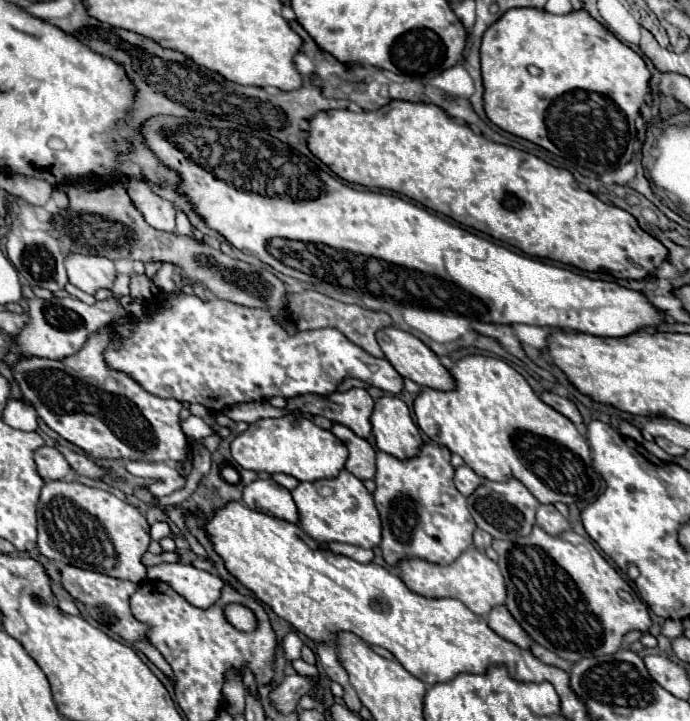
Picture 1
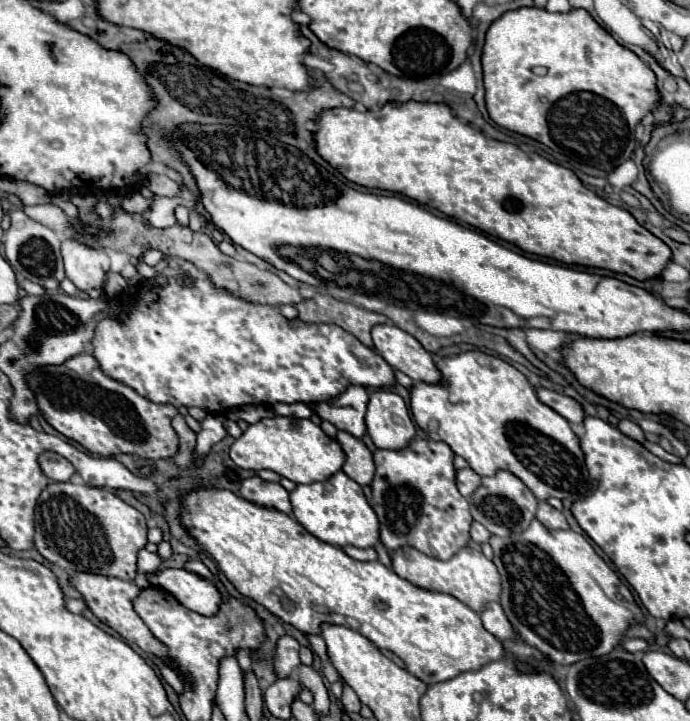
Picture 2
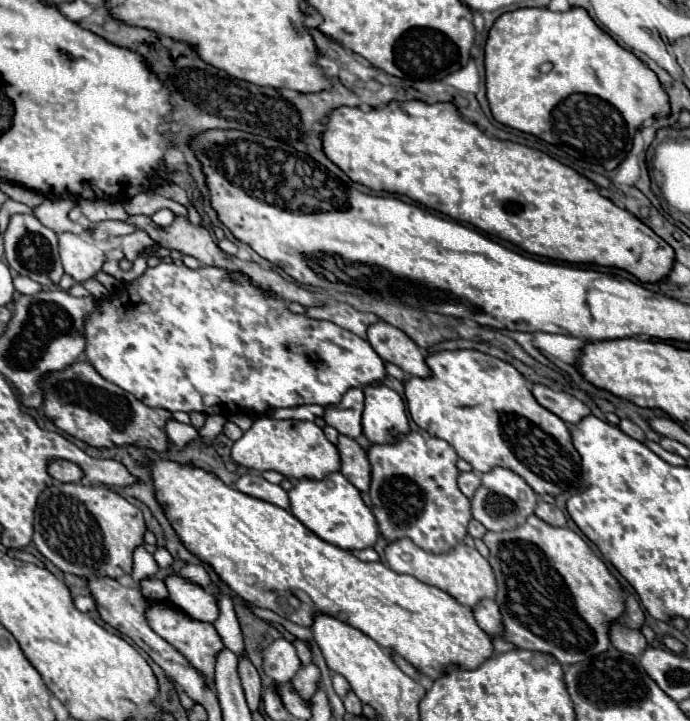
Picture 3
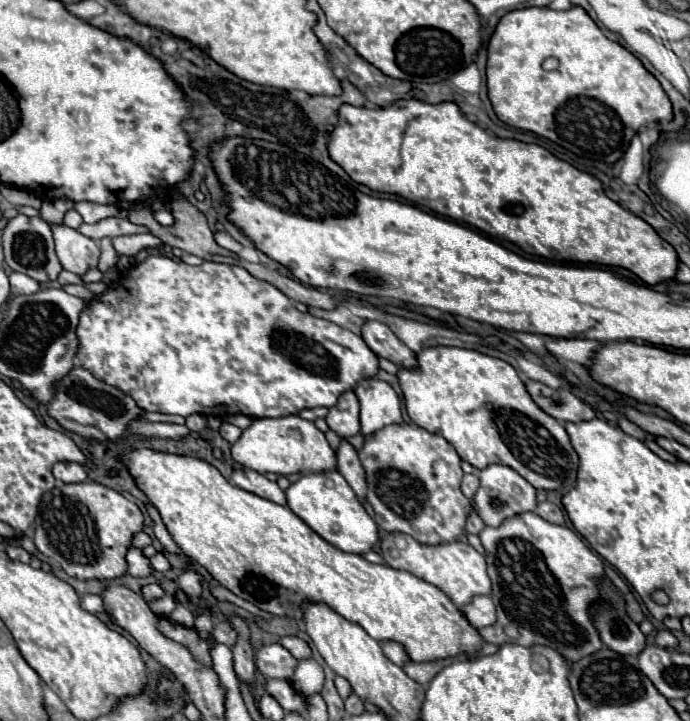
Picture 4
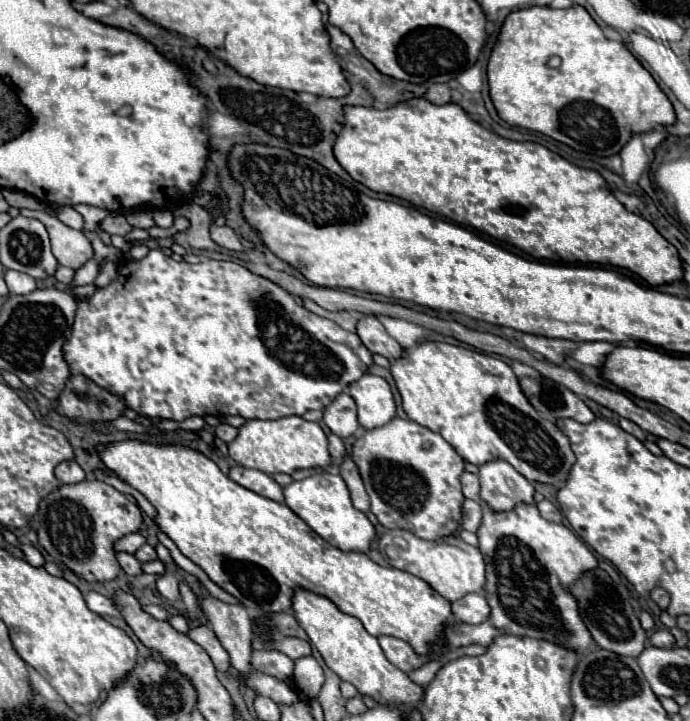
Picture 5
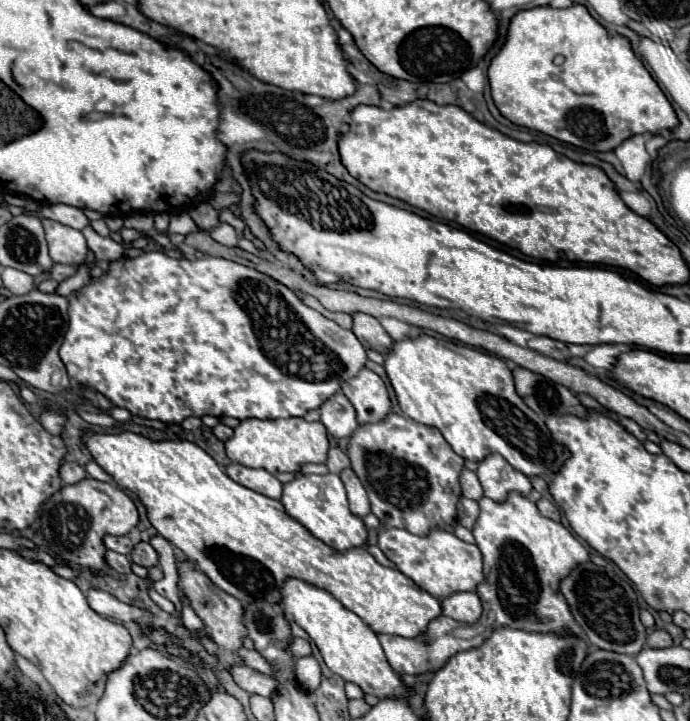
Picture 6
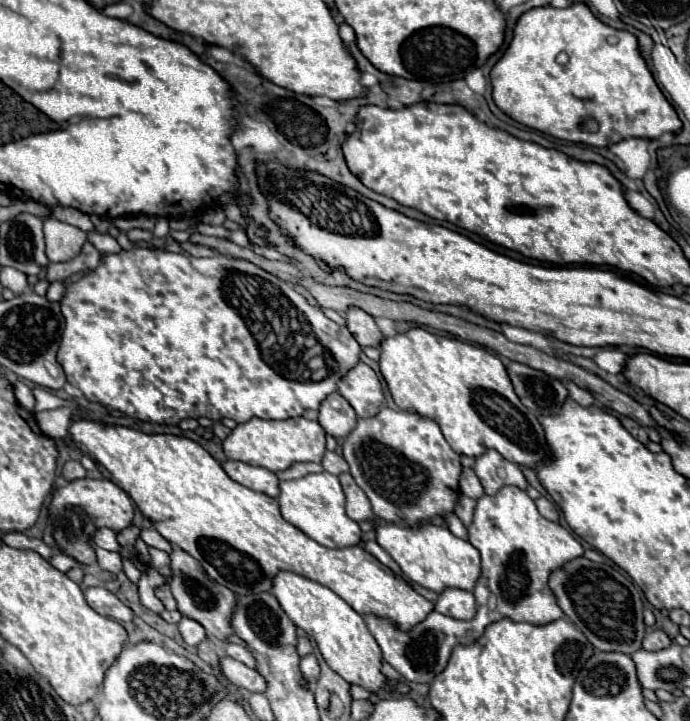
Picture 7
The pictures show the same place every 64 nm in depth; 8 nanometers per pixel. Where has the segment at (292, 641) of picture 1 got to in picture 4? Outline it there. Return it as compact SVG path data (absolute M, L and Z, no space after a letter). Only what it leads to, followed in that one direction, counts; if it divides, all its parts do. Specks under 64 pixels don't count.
M270 644L262 646L256 652L256 668L266 676L266 678L280 678L280 680L290 680L294 674L298 660L280 644Z

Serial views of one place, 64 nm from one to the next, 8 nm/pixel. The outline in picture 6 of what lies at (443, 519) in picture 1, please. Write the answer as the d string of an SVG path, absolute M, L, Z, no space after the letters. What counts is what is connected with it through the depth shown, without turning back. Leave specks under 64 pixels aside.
M390 412L380 422L360 424L350 436L346 454L368 492L372 512L384 526L406 528L422 536L430 528L456 524L456 504L460 500L458 476L464 468L464 458L450 448L438 428Z

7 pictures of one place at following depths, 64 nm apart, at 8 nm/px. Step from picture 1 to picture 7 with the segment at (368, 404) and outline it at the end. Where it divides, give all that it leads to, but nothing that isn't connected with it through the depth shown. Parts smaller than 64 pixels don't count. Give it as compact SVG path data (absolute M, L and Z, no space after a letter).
M332 392L322 400L318 422L326 430L326 434L334 438L344 438L350 434L350 428L354 428L354 420L356 420L354 408L350 408L350 404L342 400L338 392Z

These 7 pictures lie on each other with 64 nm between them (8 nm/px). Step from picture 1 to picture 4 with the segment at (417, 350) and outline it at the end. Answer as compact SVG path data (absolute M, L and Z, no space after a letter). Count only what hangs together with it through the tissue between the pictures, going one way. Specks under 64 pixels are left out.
M366 320L362 326L362 338L376 356L394 362L396 366L402 364L406 364L406 368L414 366L414 352L408 346L404 346L386 324Z

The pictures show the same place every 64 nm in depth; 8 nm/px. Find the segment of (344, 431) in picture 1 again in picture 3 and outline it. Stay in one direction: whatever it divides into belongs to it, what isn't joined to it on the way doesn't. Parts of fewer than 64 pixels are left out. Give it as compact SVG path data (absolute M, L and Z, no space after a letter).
M340 436L338 454L342 476L352 482L360 492L366 492L370 486L370 464L366 464L366 452L356 444L356 440Z

